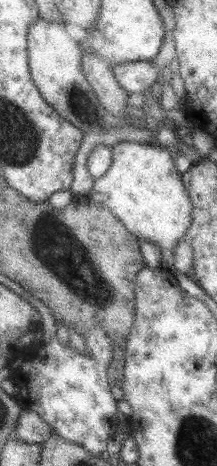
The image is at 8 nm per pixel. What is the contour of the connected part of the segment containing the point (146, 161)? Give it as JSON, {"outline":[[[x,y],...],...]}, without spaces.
{"outline":[[[122,141],[113,146],[113,163],[110,170],[100,178],[95,179],[91,197],[103,207],[108,207],[138,238],[156,243],[162,247],[164,266],[174,270],[174,249],[180,240],[188,236],[195,220],[195,207],[192,196],[184,182],[183,174],[176,168],[175,157],[157,143],[140,143]]]}

